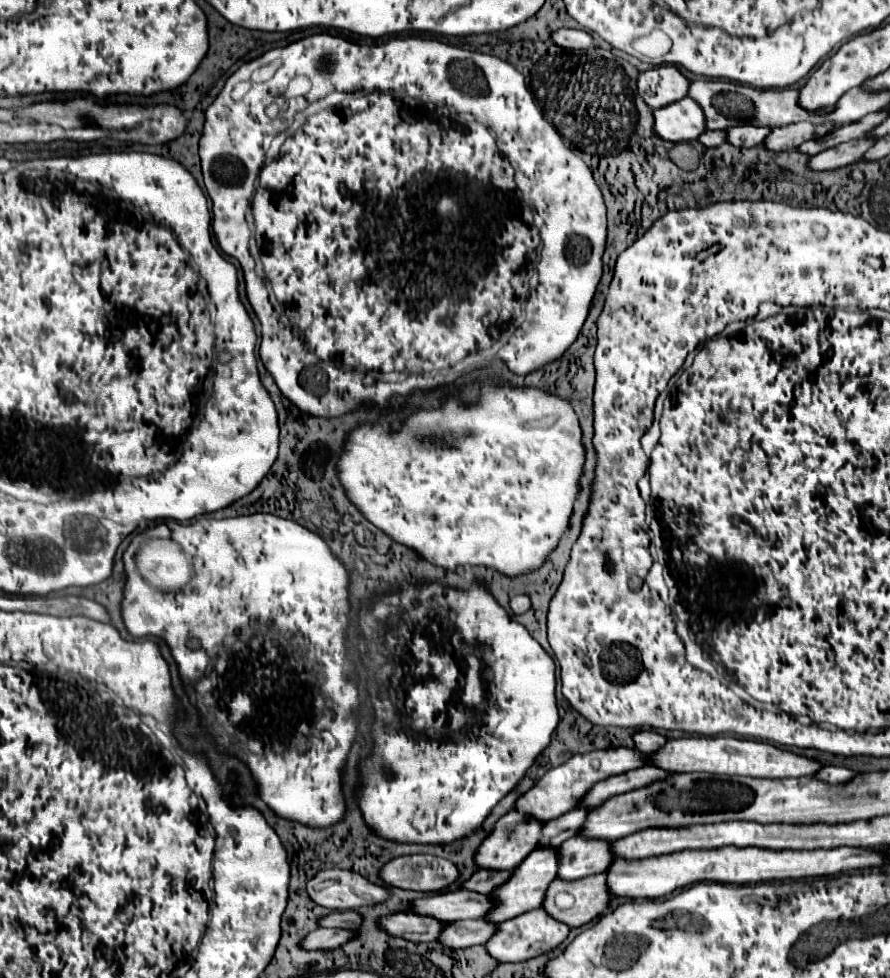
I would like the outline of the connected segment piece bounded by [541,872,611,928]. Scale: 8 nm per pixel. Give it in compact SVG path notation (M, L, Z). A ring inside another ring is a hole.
M605 872L581 878L579 882L559 882L553 880L543 898L543 910L555 918L557 922L567 924L569 928L577 928L595 920L609 904L609 894L605 888ZM559 892L567 892L575 898L571 908L559 908L555 904L555 896Z

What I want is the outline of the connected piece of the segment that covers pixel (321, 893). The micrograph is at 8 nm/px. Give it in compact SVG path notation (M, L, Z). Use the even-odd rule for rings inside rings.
M325 868L319 870L305 886L309 898L329 910L355 910L387 900L389 892L383 886L371 884L351 870Z

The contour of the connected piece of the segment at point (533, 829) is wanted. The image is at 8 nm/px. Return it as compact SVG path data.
M511 810L495 822L491 834L481 842L475 852L475 864L485 870L513 870L535 850L539 826L539 820Z

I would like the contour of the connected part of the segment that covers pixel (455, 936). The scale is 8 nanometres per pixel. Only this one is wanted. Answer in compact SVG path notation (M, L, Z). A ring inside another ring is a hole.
M485 920L447 922L439 934L439 944L455 950L467 948L487 942L487 938L491 938L493 932L495 932L495 924L489 924Z

